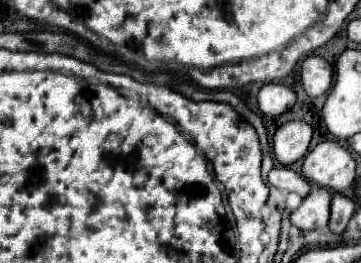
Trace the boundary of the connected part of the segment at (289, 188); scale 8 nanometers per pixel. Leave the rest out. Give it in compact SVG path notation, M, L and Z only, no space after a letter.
M272 168L268 174L268 182L284 192L296 192L302 198L310 192L310 182L290 168Z

